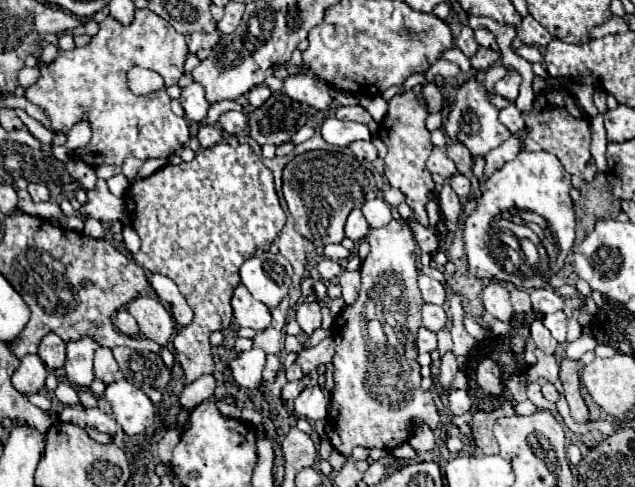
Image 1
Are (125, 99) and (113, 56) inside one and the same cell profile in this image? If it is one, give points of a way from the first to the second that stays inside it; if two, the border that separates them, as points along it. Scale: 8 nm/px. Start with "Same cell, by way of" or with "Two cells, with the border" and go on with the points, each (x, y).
Same cell, by way of (112, 79)

